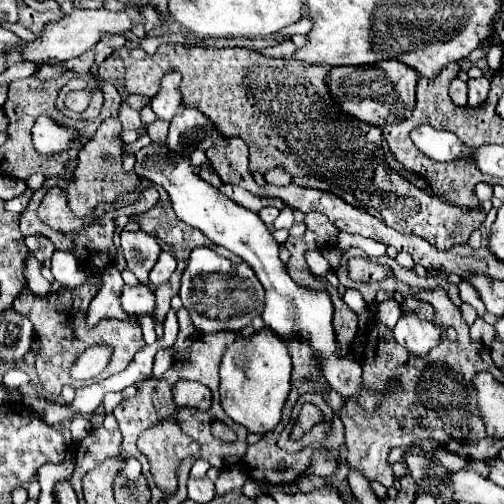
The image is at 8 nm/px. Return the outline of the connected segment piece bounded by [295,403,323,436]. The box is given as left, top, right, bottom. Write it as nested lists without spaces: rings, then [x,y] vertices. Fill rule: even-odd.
[[[311,403],[303,404],[301,408],[301,414],[299,414],[299,420],[297,420],[297,428],[295,428],[295,434],[299,436],[303,430],[309,430],[311,426],[319,423],[323,419],[321,410]]]

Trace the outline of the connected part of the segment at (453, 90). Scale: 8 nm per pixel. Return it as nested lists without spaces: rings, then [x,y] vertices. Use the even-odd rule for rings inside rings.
[[[455,78],[449,86],[449,96],[455,102],[455,106],[465,106],[467,104],[467,82]]]

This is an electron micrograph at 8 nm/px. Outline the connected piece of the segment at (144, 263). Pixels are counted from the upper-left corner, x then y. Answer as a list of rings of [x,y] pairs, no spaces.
[[[123,230],[121,250],[127,260],[127,268],[135,274],[139,284],[147,286],[149,272],[161,254],[161,246],[157,244],[157,240],[143,230]]]

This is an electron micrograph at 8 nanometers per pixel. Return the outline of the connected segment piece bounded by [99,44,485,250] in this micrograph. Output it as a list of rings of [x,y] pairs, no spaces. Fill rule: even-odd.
[[[163,44],[153,56],[145,54],[141,48],[115,50],[105,62],[99,64],[99,78],[109,82],[123,78],[129,94],[147,94],[153,98],[159,90],[159,82],[163,74],[173,70],[183,74],[183,82],[181,82],[183,104],[199,106],[199,110],[203,110],[215,122],[215,126],[223,130],[225,138],[239,136],[249,144],[251,172],[259,170],[261,174],[265,174],[267,168],[283,166],[293,176],[295,184],[327,190],[351,206],[365,208],[371,216],[379,218],[381,222],[385,222],[387,226],[399,232],[409,232],[425,238],[439,250],[449,250],[458,244],[467,244],[471,232],[477,230],[485,220],[483,210],[463,210],[459,206],[443,202],[441,198],[435,198],[433,194],[401,178],[385,160],[381,148],[383,144],[381,128],[367,126],[365,122],[361,124],[355,122],[355,118],[347,118],[345,114],[339,114],[337,106],[331,102],[327,94],[327,86],[323,86],[323,78],[327,76],[327,70],[321,68],[313,70],[305,62],[267,58],[245,48],[215,50],[215,48],[199,48],[199,46],[185,48],[177,44]]]

